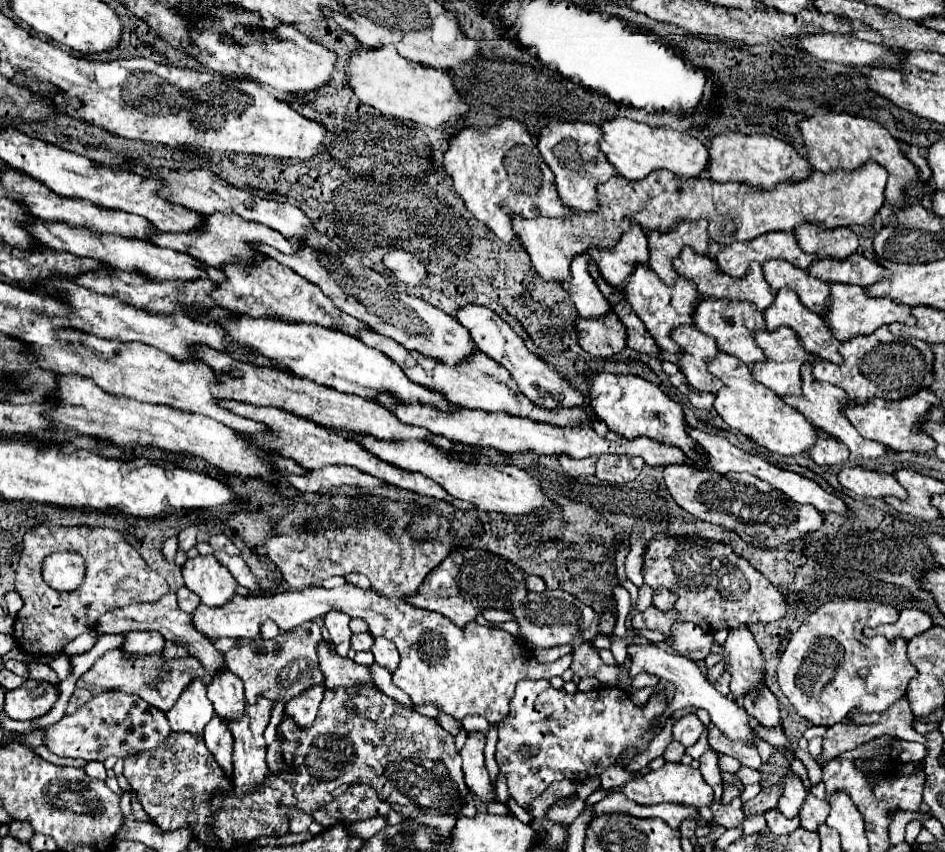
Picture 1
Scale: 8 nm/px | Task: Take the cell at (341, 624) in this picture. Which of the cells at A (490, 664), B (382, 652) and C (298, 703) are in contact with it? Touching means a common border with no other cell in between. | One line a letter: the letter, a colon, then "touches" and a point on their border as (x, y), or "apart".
A: touches (337, 610)
B: apart
C: apart

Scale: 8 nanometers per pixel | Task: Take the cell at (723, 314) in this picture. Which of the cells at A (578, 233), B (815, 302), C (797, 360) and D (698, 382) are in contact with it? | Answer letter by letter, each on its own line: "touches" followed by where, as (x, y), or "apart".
A: apart
B: apart
C: touches (758, 346)
D: touches (708, 336)

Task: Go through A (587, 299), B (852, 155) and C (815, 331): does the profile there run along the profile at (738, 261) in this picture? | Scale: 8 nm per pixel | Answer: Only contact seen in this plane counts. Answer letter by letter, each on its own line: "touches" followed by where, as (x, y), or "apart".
A: apart
B: apart
C: apart

